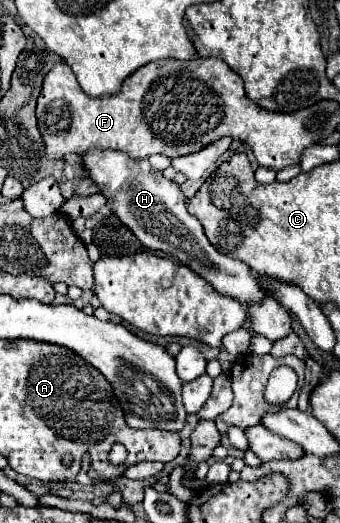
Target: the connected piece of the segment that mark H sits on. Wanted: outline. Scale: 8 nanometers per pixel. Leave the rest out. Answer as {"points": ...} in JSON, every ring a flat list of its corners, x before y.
{"points":[[91,149,83,155,83,163,87,177,91,177,101,187,101,193,107,195,111,211,145,247,177,257,225,297,233,297,245,305,259,305,265,299,265,291,259,287,255,275,249,273,249,267,213,249,203,233,203,225,187,211,187,199,179,191,179,185,165,179,159,171,153,171,147,159,131,159,119,151]]}

